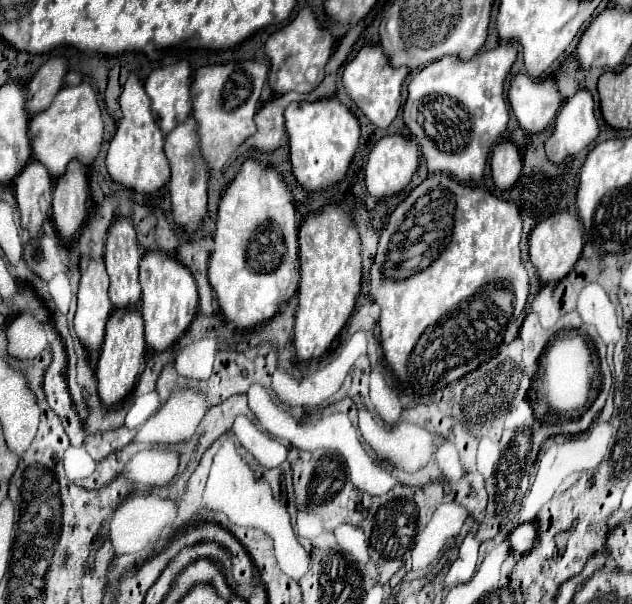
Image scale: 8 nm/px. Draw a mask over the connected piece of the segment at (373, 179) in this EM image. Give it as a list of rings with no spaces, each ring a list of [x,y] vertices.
[[[401,134],[381,138],[367,160],[365,184],[371,196],[393,196],[401,192],[419,166],[419,148]]]

